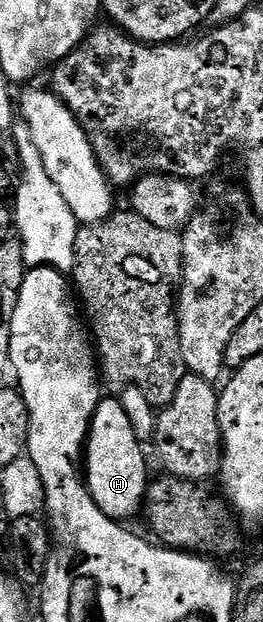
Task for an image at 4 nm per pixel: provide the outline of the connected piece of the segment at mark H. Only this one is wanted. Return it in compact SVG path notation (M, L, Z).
M106 396L97 405L89 427L89 439L85 447L83 458L83 473L87 478L89 494L95 499L99 511L107 515L112 521L118 523L128 522L128 517L133 517L142 512L145 499L145 490L148 489L151 480L149 469L145 466L145 453L142 441L137 438L131 427L131 421L127 419L127 411L123 411L120 400L116 396Z

